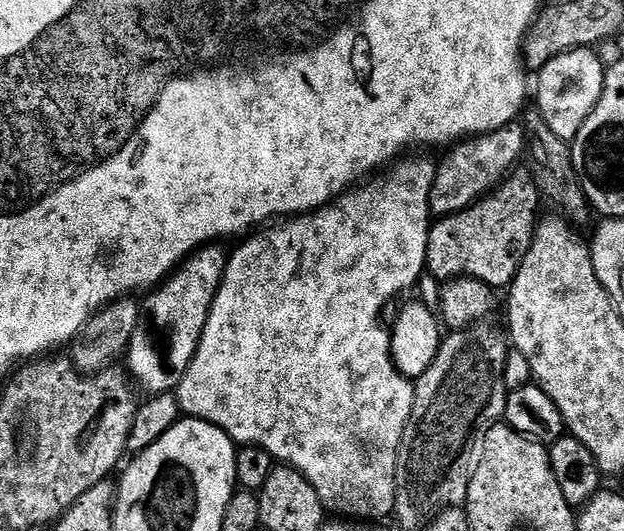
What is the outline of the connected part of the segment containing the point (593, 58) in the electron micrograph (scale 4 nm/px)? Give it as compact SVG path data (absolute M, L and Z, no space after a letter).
M593 48L563 51L554 56L550 62L536 75L537 78L537 106L536 113L555 132L559 140L572 143L573 138L583 128L587 116L599 104L599 96L603 90L606 63Z

